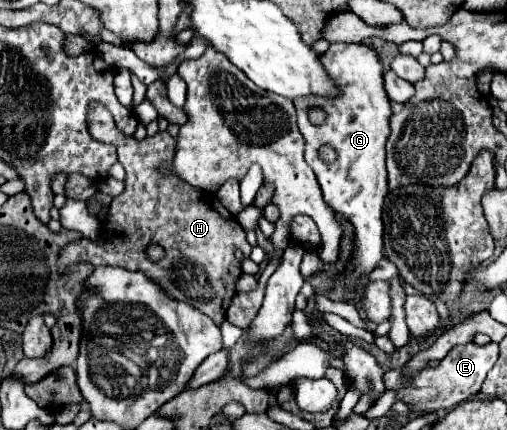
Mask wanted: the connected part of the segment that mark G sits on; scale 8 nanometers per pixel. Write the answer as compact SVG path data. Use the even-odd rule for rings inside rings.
M332 43L328 51L320 55L320 63L330 75L330 79L334 79L340 93L336 97L308 95L294 99L298 127L306 139L304 159L314 169L322 189L322 197L328 203L328 207L332 207L334 213L348 219L354 227L354 247L350 261L346 269L334 279L332 289L326 291L326 297L332 301L352 303L356 301L356 297L362 301L360 295L364 291L364 285L368 283L368 275L376 269L378 261L384 259L382 207L384 197L388 193L384 145L390 135L390 99L384 91L382 75L390 70L390 64L398 54L399 45L395 43ZM310 105L326 109L328 119L324 125L312 125L308 121L306 107ZM322 143L330 143L338 151L338 159L332 165L326 165L324 161L320 161L318 155L314 155L314 151L318 151Z

